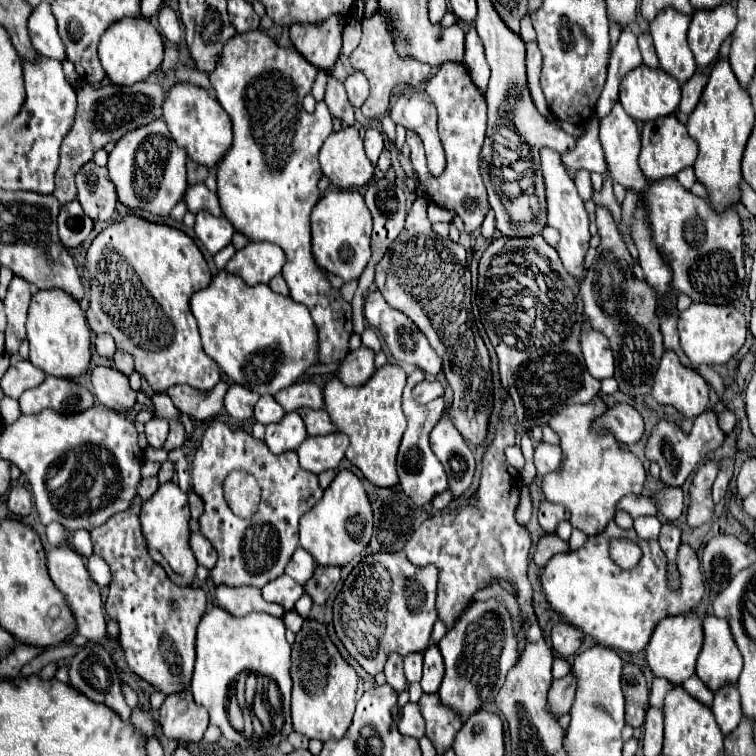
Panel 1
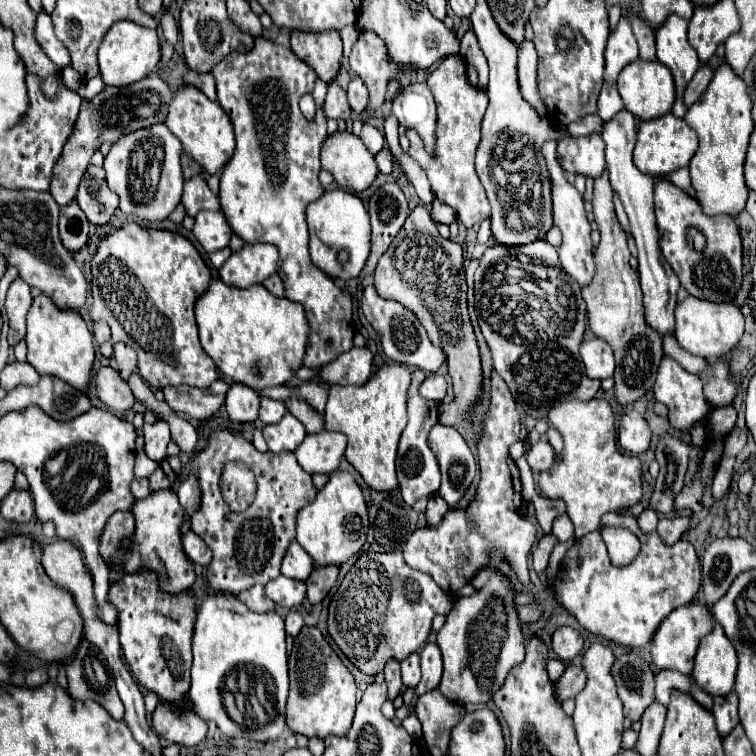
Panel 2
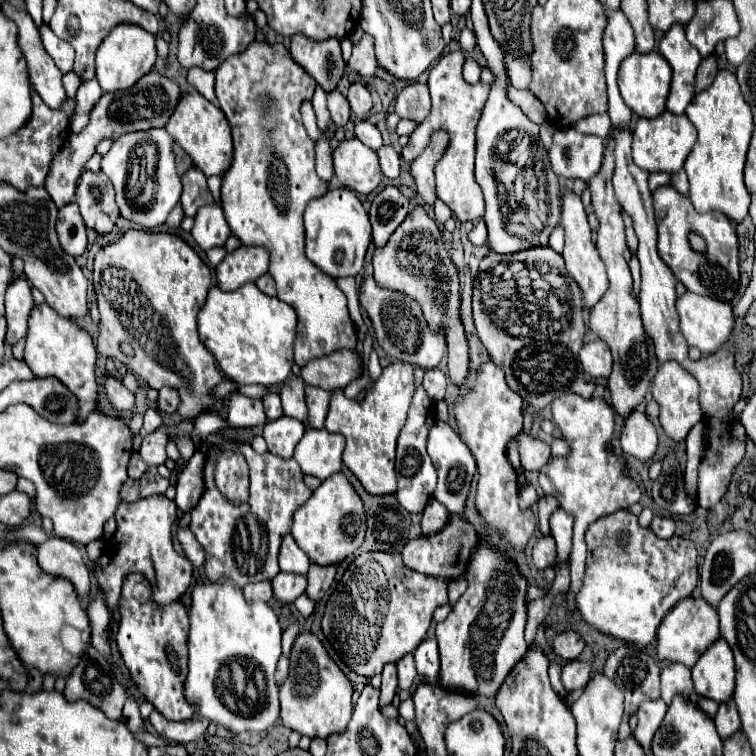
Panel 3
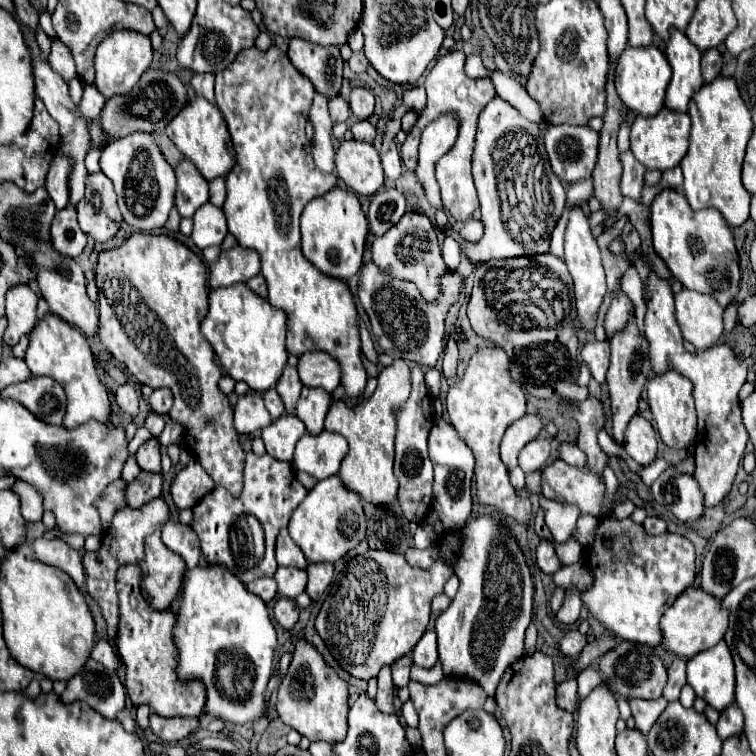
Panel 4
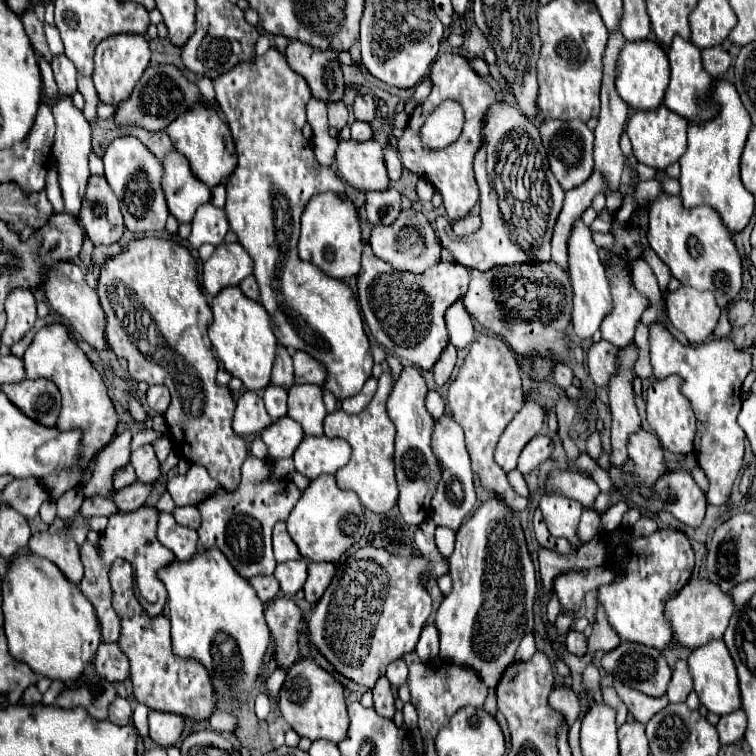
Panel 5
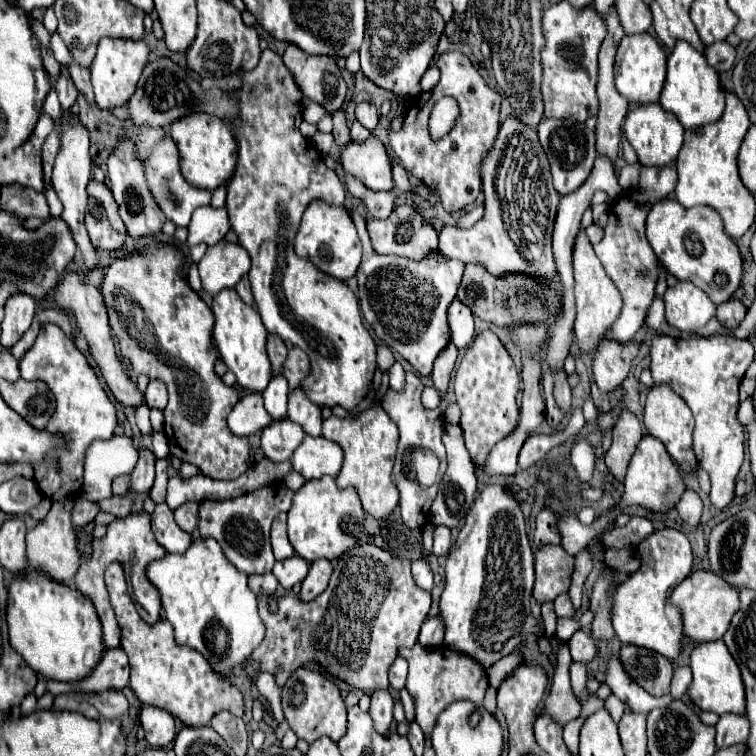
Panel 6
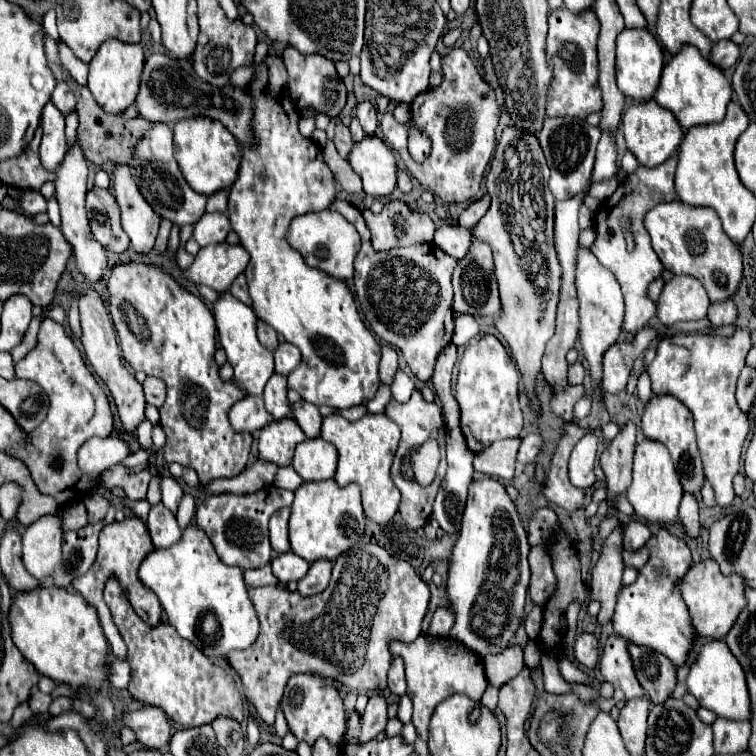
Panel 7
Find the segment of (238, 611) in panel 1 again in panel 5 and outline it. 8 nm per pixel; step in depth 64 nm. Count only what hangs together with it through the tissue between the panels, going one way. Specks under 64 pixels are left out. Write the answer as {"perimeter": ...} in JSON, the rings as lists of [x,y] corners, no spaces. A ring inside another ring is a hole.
{"perimeter":[[[252,576],[252,580],[248,580],[250,582],[250,586],[256,590],[256,594],[258,594],[258,598],[266,604],[266,602],[270,602],[270,600],[274,600],[276,598],[276,594],[278,594],[278,580],[274,578],[274,576]]]}

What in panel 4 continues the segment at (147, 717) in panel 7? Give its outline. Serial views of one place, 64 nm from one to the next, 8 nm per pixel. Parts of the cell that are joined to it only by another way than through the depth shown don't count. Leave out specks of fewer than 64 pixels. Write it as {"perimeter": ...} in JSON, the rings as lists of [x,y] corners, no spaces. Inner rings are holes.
{"perimeter":[[[156,712],[150,714],[150,728],[152,732],[168,744],[184,740],[196,726],[200,724],[198,718],[164,718]]]}

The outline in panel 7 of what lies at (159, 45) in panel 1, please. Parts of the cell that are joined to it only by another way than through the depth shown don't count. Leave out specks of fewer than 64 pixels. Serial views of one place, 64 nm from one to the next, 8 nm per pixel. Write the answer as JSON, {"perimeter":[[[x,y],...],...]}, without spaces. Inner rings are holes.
{"perimeter":[[[106,40],[96,56],[90,60],[90,74],[88,74],[88,90],[92,92],[94,100],[102,106],[108,114],[122,114],[130,104],[134,104],[140,76],[144,66],[144,50],[140,44],[120,44],[120,40]]]}

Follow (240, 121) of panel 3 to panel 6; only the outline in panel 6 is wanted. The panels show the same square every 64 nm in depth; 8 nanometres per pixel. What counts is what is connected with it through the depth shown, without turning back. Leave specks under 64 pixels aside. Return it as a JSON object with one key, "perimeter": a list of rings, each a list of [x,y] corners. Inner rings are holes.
{"perimeter":[[[264,50],[258,66],[250,72],[240,74],[244,84],[240,90],[234,92],[240,100],[240,120],[234,124],[234,132],[238,138],[238,166],[236,174],[228,182],[226,210],[232,230],[238,234],[240,244],[248,250],[252,258],[248,278],[254,304],[268,332],[276,332],[284,342],[298,346],[308,354],[312,368],[308,376],[298,384],[298,388],[308,394],[308,398],[320,408],[342,406],[344,410],[352,412],[368,396],[374,384],[376,344],[362,324],[360,306],[354,292],[344,282],[320,272],[314,264],[308,264],[308,260],[296,256],[292,246],[296,228],[308,204],[314,200],[324,200],[326,204],[344,204],[346,190],[338,174],[322,162],[322,154],[314,152],[308,140],[300,134],[304,96],[300,96],[298,88],[294,86],[292,74],[288,74],[282,58],[272,50]]]}

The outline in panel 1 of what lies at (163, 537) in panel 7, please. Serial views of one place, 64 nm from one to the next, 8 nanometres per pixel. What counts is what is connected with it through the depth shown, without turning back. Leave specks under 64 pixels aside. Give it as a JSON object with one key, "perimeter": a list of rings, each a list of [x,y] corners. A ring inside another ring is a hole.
{"perimeter":[[[192,532],[190,534],[190,548],[196,556],[196,562],[204,568],[212,568],[216,564],[216,550],[212,548],[212,544],[208,544],[208,540],[204,540],[200,536],[200,532]]]}

